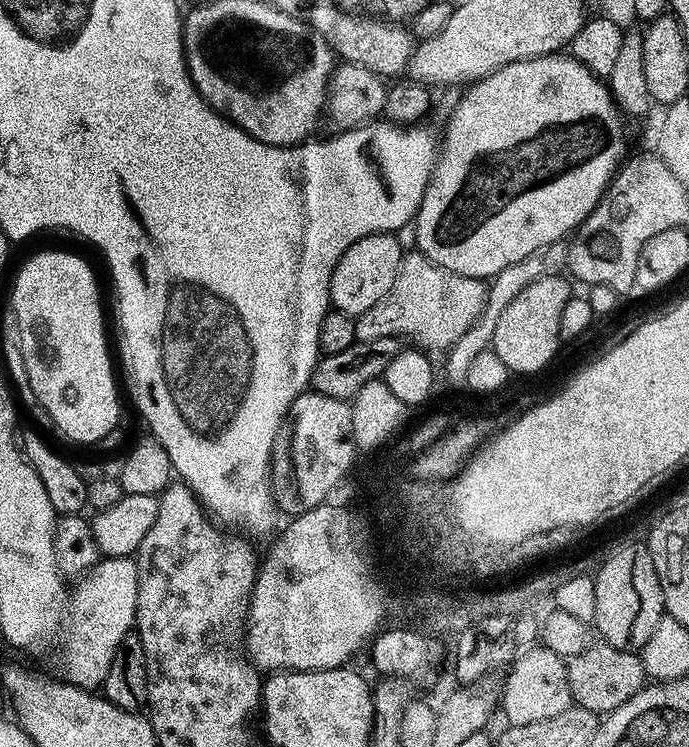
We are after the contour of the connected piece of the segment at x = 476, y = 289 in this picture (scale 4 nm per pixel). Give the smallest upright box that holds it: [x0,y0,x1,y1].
[355,251,488,353]

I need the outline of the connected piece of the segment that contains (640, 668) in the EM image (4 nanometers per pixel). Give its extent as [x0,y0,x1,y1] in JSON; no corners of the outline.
[566,642,646,714]

